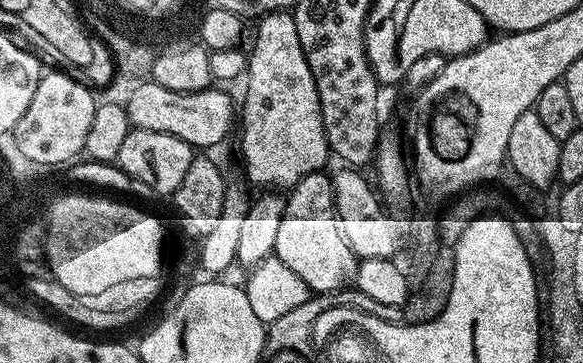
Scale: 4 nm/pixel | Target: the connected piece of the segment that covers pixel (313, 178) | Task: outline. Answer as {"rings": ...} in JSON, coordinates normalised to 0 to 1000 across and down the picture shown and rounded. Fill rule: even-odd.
{"rings":[[[547,474],[521,485],[496,526],[487,573],[487,606],[473,647],[470,700],[540,813],[595,796],[605,780],[617,713],[607,702],[580,614],[573,570],[573,507],[564,477]]]}

